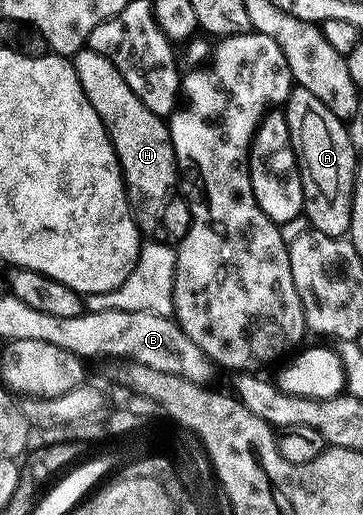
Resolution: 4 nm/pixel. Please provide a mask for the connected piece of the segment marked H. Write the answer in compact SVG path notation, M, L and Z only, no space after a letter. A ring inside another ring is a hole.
M88 48L72 55L71 61L75 72L79 76L79 84L91 100L91 108L99 116L99 120L105 125L107 136L111 140L113 150L117 153L117 159L121 165L121 175L125 178L125 192L129 196L129 208L133 211L133 218L137 221L137 229L141 231L146 239L166 244L176 244L189 231L189 204L179 189L179 171L177 168L177 157L171 144L171 136L166 119L159 117L135 92L131 92L131 84L123 80L119 68L107 60L99 52Z

